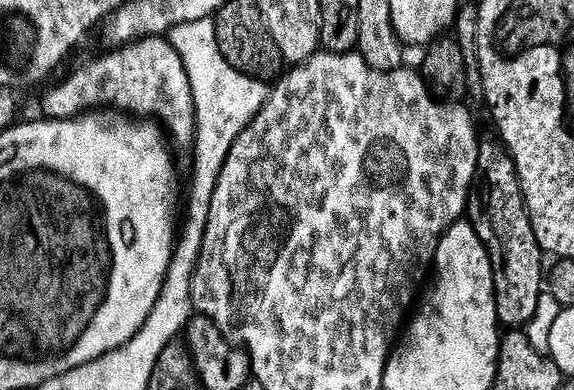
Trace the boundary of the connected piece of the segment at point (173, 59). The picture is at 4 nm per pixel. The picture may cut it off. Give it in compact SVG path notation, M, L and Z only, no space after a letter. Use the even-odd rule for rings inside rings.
M169 37L136 38L114 49L118 50L110 50L76 67L63 82L56 83L43 96L41 113L47 118L73 118L93 111L93 106L115 106L127 110L130 116L155 114L175 147L189 147L194 141L192 88L188 84L188 72L184 72L184 64Z

